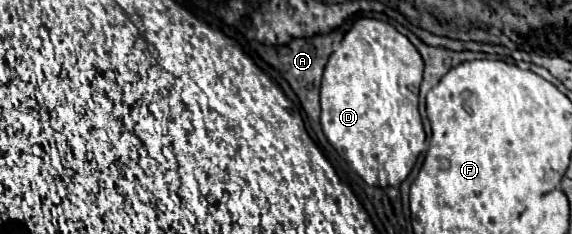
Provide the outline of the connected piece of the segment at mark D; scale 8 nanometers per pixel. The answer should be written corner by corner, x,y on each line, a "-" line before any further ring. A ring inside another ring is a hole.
374,18
356,20
338,50
328,58
319,93
322,106
320,124
334,150
370,186
400,186
410,174
418,154
426,148
426,134
418,114
418,88
422,82
422,70
424,62
420,60
416,48
412,48
412,42
394,26

